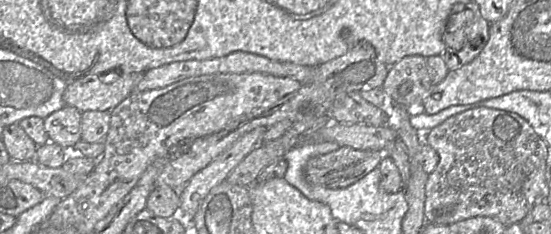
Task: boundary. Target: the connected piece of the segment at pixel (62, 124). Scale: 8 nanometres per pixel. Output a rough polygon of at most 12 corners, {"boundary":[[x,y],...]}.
{"boundary":[[64,106],[44,118],[49,142],[69,152],[81,140],[81,113]]}

